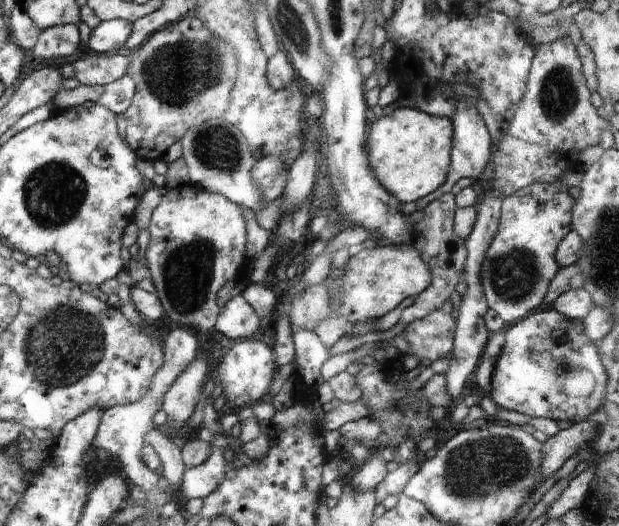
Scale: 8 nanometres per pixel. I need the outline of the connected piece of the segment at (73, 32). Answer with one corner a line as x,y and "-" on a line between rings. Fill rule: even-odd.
75,24
53,26
42,30
32,52
41,59
65,59
77,51
80,42

